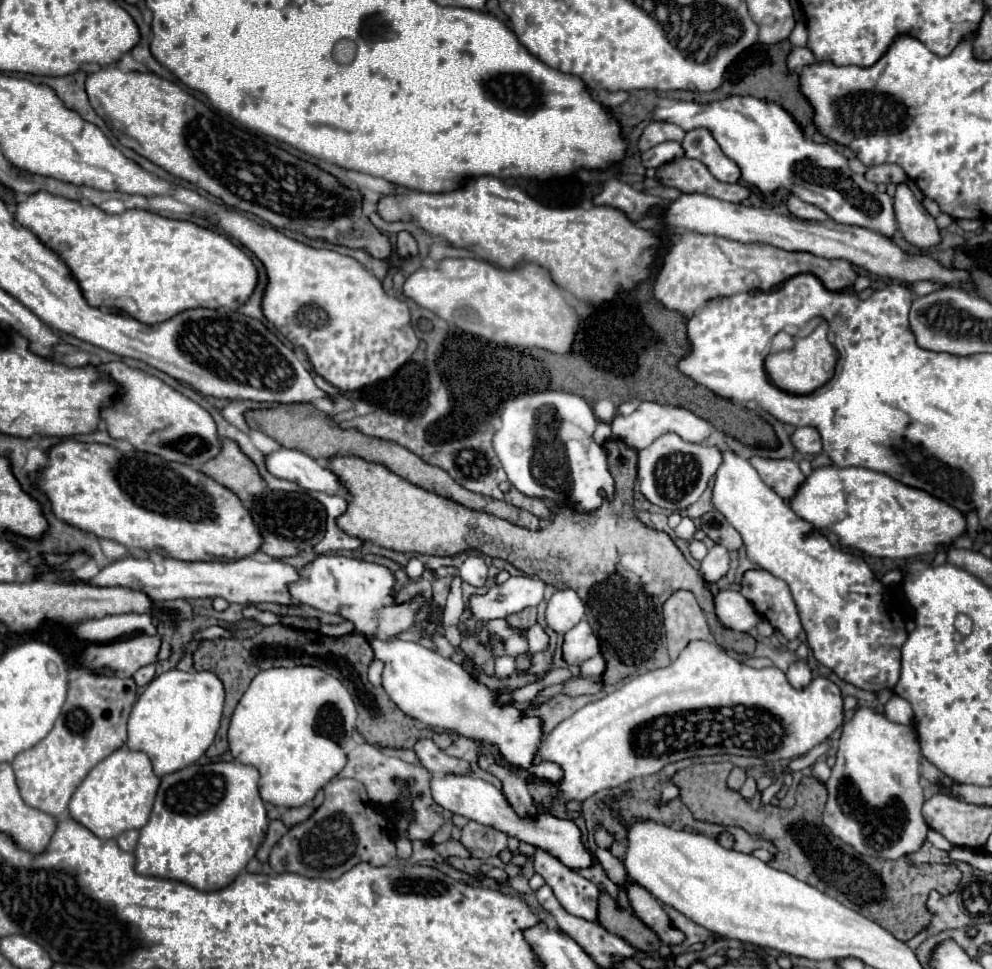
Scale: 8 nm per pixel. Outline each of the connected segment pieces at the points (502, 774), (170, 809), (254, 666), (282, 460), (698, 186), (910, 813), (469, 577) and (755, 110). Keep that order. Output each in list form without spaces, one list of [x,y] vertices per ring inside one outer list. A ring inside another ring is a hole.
[[[490,753],[486,757],[480,757],[478,765],[482,769],[494,773],[502,781],[502,793],[512,803],[512,807],[516,809],[518,815],[534,815],[536,813],[536,807],[532,803],[530,791],[528,791],[524,779],[520,777],[520,771],[510,771],[506,767],[498,767]]]
[[[238,761],[190,765],[162,777],[148,823],[136,845],[136,873],[182,881],[198,891],[230,885],[256,855],[268,817],[258,795],[258,769]]]
[[[274,625],[264,627],[258,635],[250,639],[212,639],[202,641],[200,647],[192,653],[194,669],[196,671],[214,671],[218,679],[222,679],[226,687],[226,703],[224,703],[224,715],[218,729],[218,735],[212,743],[212,747],[206,751],[206,755],[218,757],[228,751],[226,731],[230,717],[234,713],[234,707],[238,705],[240,697],[244,695],[250,681],[264,669],[270,667],[296,667],[296,665],[312,665],[318,667],[330,675],[334,675],[352,695],[356,709],[358,709],[358,721],[356,729],[358,733],[370,743],[380,745],[386,749],[412,749],[418,739],[432,739],[440,749],[448,749],[452,745],[452,735],[448,733],[436,733],[434,729],[418,729],[414,725],[414,719],[400,711],[400,707],[386,695],[386,691],[380,687],[374,687],[368,681],[368,665],[374,659],[374,653],[368,645],[368,639],[358,633],[342,635],[342,637],[326,637],[320,631],[302,631],[302,629],[290,629],[286,625]]]
[[[280,449],[266,457],[268,471],[280,479],[298,483],[308,491],[322,491],[326,495],[346,493],[342,481],[322,463],[296,449]]]
[[[676,159],[672,165],[662,165],[656,177],[684,193],[708,193],[710,197],[732,203],[740,203],[750,195],[750,191],[742,185],[728,185],[716,181],[710,171],[694,159]]]
[[[858,707],[852,721],[848,721],[842,729],[836,763],[830,779],[826,781],[826,789],[828,801],[822,815],[824,825],[858,853],[880,859],[900,859],[916,853],[924,845],[930,827],[922,815],[924,795],[920,785],[920,743],[914,727],[892,723],[874,709]]]
[[[468,557],[464,565],[458,571],[460,579],[474,585],[474,587],[484,587],[488,579],[488,567],[480,557]]]
[[[730,97],[712,103],[676,101],[656,107],[654,119],[674,123],[684,131],[696,127],[710,129],[722,151],[740,167],[742,179],[762,195],[772,195],[774,191],[784,189],[802,201],[816,205],[836,223],[866,227],[886,237],[892,237],[898,229],[894,219],[894,199],[888,193],[880,193],[876,183],[868,181],[864,175],[856,175],[848,167],[848,159],[830,143],[814,143],[806,139],[794,117],[776,103],[756,97]]]

